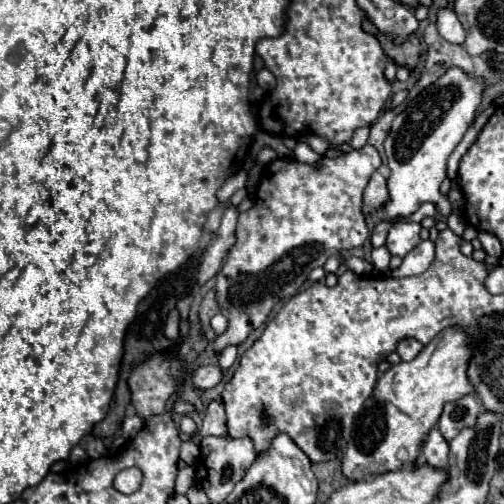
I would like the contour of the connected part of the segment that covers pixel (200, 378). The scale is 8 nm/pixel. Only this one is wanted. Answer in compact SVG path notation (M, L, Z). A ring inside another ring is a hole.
M213 365L199 367L199 369L195 369L195 375L193 375L193 383L197 389L217 387L221 383L221 379L223 379L221 367L213 367Z

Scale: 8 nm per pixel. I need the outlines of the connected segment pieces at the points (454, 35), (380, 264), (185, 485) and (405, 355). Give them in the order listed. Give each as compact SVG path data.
M447 7L441 9L439 15L437 15L437 29L439 29L439 35L445 41L449 41L453 45L463 45L465 43L465 29L457 21L457 15Z
M385 246L374 248L371 253L371 262L373 266L381 271L385 272L390 268L391 254Z
M185 467L185 469L179 469L175 493L179 493L179 495L185 495L185 493L187 493L187 489L189 489L193 483L195 483L195 469L193 469L193 467Z
M405 339L397 345L397 353L399 353L401 361L411 361L421 349L423 349L423 345L417 339Z

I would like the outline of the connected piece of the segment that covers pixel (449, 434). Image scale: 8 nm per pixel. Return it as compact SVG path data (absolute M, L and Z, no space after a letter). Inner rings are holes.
M465 395L457 401L447 403L439 417L439 431L445 437L445 441L451 441L465 427L475 427L479 413L481 405L473 395Z

